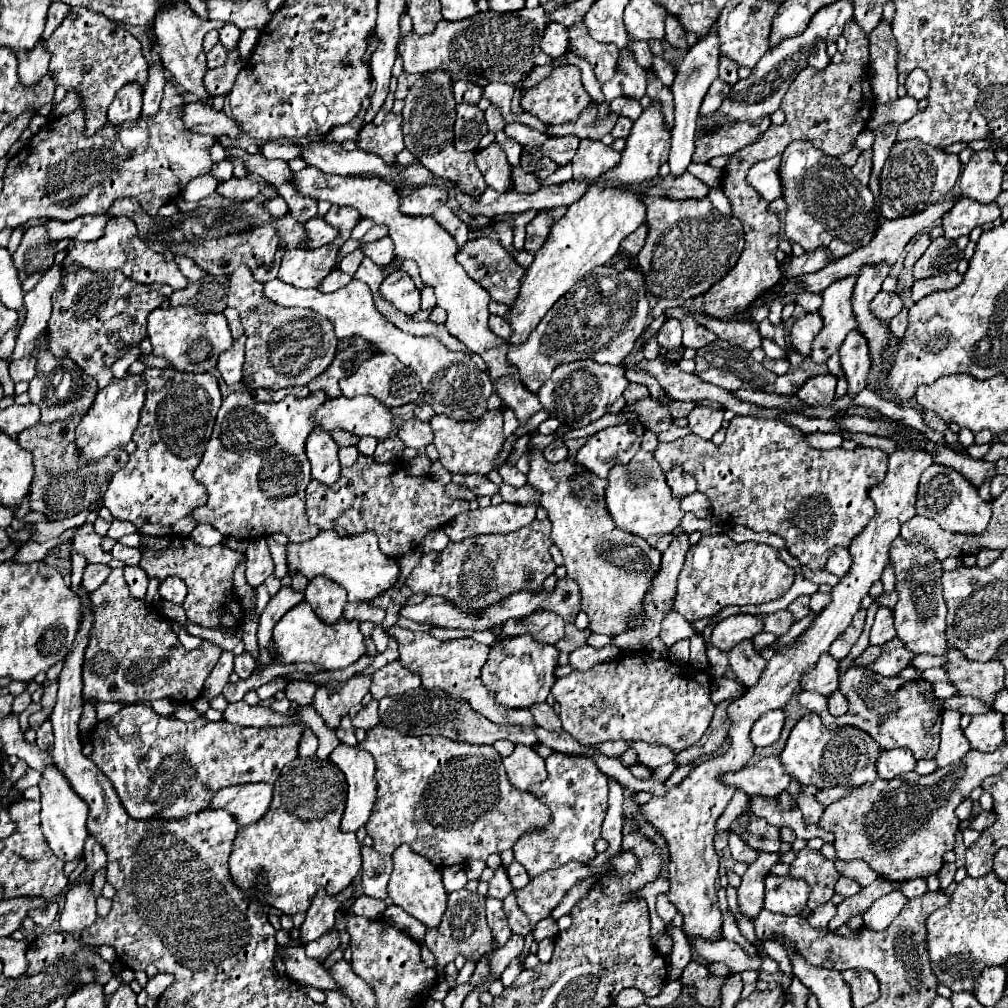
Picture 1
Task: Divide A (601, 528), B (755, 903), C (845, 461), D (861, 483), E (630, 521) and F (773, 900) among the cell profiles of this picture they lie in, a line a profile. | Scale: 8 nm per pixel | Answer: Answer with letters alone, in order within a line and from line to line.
A
B
C D
E
F

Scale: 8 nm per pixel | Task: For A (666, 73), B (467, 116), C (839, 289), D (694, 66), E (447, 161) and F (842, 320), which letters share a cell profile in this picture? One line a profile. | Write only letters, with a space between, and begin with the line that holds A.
A
B
C F
D
E

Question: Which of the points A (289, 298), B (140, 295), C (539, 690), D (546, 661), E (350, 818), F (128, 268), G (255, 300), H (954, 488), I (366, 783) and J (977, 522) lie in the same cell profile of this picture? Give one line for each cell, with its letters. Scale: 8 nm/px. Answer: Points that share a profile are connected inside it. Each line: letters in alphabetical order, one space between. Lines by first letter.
A
B
C D
E I
F
G
H J

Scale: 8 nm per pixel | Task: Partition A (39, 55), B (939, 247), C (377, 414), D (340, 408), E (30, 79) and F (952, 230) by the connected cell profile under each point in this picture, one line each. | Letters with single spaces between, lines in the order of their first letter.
A E
B
C D
F

